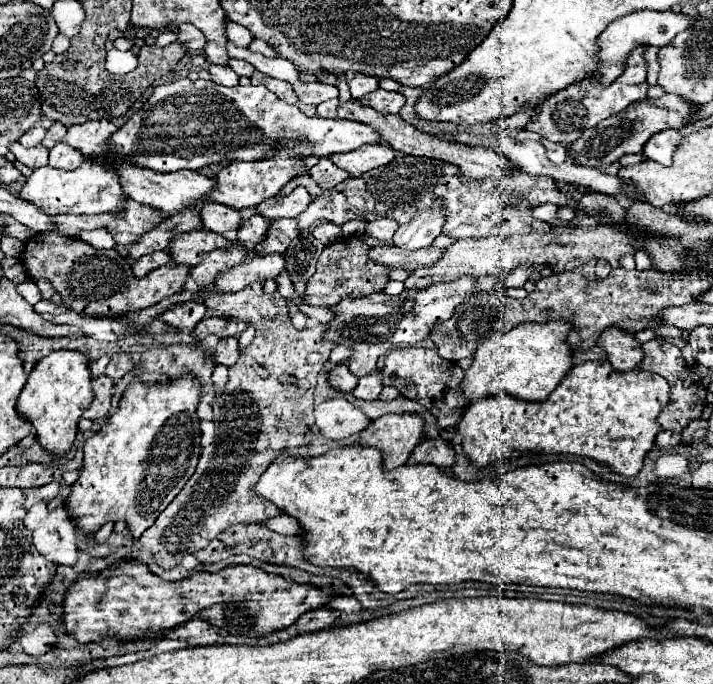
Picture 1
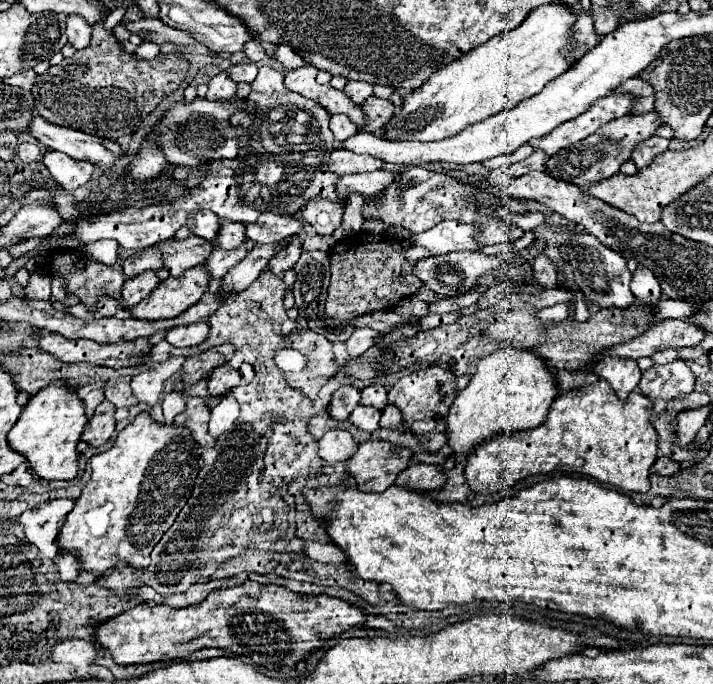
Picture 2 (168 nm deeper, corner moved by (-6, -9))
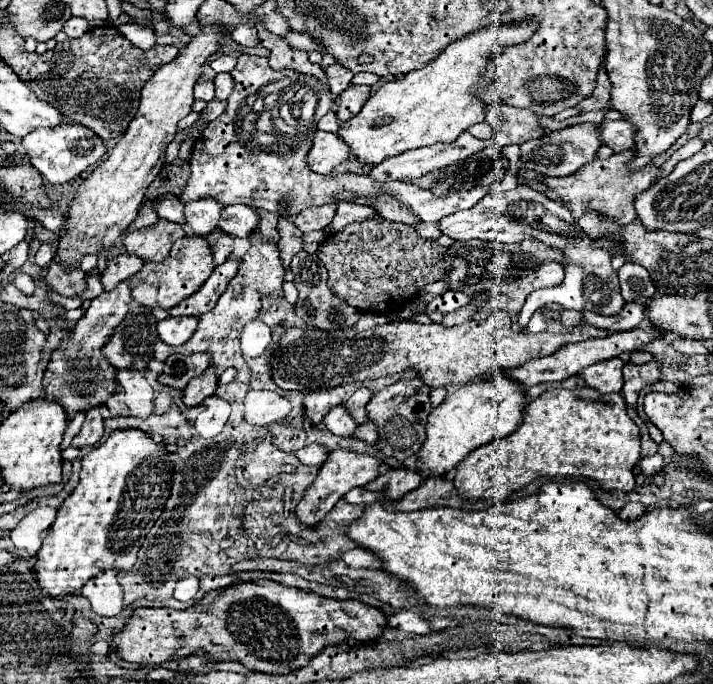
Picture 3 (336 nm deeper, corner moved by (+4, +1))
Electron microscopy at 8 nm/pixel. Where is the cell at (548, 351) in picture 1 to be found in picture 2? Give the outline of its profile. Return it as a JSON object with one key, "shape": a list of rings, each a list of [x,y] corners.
{"shape":[[[500,348],[478,364],[470,384],[458,392],[450,406],[450,414],[446,418],[448,444],[456,454],[460,454],[470,452],[476,442],[484,442],[490,436],[496,436],[496,432],[506,434],[536,428],[546,420],[546,414],[560,392],[554,372],[544,368],[544,360],[540,360],[540,356],[528,352],[528,348]]]}

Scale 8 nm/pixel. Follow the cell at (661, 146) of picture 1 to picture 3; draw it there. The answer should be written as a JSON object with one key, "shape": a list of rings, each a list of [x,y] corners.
{"shape":[[[602,120],[598,124],[598,136],[602,144],[610,146],[614,152],[624,152],[634,148],[634,126],[630,122]]]}

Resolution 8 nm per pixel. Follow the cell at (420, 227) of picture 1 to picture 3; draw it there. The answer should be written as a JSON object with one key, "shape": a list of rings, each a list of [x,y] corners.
{"shape":[[[520,184],[516,190],[508,192],[490,192],[486,198],[482,198],[482,202],[478,202],[478,206],[472,206],[470,210],[458,210],[456,214],[442,218],[440,230],[442,234],[454,240],[478,238],[484,242],[516,244],[526,238],[534,238],[550,248],[566,250],[564,282],[554,288],[536,290],[526,298],[526,304],[518,318],[520,328],[526,328],[532,314],[546,304],[560,304],[562,308],[570,310],[592,310],[602,316],[614,316],[624,306],[624,298],[620,296],[618,274],[610,266],[612,256],[602,248],[594,248],[590,236],[576,224],[566,206],[546,198],[542,192],[536,192],[526,184]]]}

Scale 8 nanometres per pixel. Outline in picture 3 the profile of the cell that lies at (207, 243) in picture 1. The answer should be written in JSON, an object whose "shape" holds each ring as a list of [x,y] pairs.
{"shape":[[[158,220],[154,226],[148,226],[146,230],[134,230],[124,234],[124,248],[128,254],[134,254],[142,260],[162,262],[172,244],[184,236],[184,230],[180,224]]]}

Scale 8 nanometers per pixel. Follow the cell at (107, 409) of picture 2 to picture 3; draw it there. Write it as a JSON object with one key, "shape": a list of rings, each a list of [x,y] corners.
{"shape":[[[92,408],[86,412],[86,420],[82,430],[78,432],[78,436],[72,440],[74,448],[84,448],[84,446],[94,446],[104,434],[104,426],[102,426],[102,416],[100,416],[100,408]]]}

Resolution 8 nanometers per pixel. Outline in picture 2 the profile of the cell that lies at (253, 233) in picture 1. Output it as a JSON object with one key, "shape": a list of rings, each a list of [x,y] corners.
{"shape":[[[220,220],[220,234],[218,234],[218,246],[224,250],[240,248],[248,242],[248,236],[244,232],[244,224],[232,224],[230,220]]]}

